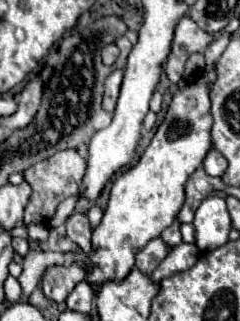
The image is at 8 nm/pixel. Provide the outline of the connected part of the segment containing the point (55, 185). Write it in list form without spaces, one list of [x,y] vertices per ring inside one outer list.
[[[61,150],[61,152],[53,154],[51,158],[37,162],[31,168],[27,168],[23,172],[23,176],[31,184],[33,194],[31,194],[31,200],[25,208],[25,228],[31,224],[45,224],[47,226],[51,222],[51,218],[55,216],[57,206],[65,198],[79,194],[79,184],[81,184],[81,178],[85,176],[85,168],[87,168],[87,164],[79,156],[77,150]]]

